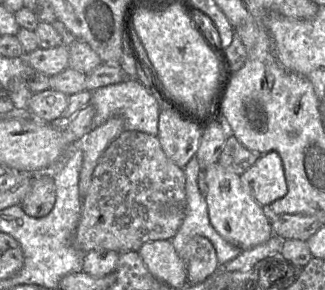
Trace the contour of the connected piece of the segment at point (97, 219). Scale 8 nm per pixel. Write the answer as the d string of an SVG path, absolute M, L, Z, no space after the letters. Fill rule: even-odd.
M124 131L103 152L81 201L74 247L88 253L95 249L119 254L139 251L146 242L171 240L186 214L184 170L164 153L157 136Z

